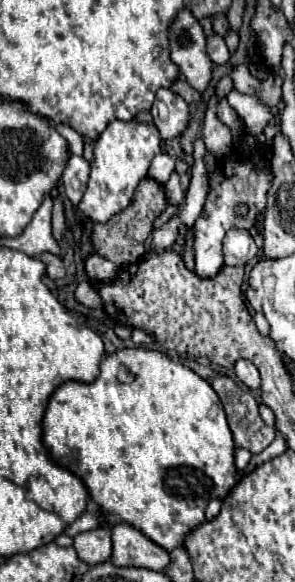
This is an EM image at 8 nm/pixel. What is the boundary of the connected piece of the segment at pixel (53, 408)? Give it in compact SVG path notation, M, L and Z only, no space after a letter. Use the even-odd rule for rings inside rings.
M124 348L118 350L114 354L110 354L104 362L102 362L102 374L86 384L86 382L76 382L76 380L68 380L62 386L56 388L56 392L50 398L50 404L46 408L44 414L44 422L42 422L42 442L48 448L48 454L52 458L54 464L70 470L74 476L78 476L90 498L106 512L110 514L118 514L124 522L132 524L134 528L138 528L146 538L150 538L152 542L156 542L160 548L164 548L166 552L180 548L184 536L200 526L204 522L204 508L210 502L210 498L222 498L230 492L230 488L236 482L236 466L234 466L234 440L230 436L230 428L222 410L222 404L216 396L216 392L212 390L212 386L202 380L198 374L194 374L188 366L182 366L178 362L172 362L166 354L160 354L156 350L144 350L144 348ZM118 372L128 372L130 380L122 382L118 380Z

